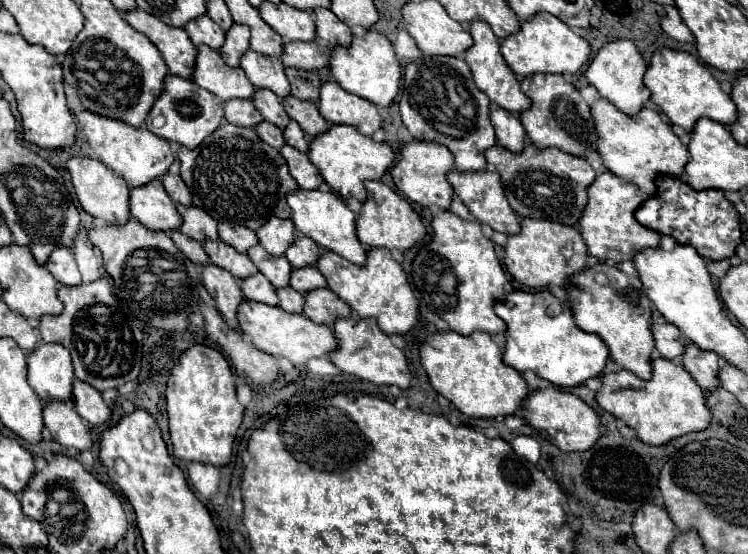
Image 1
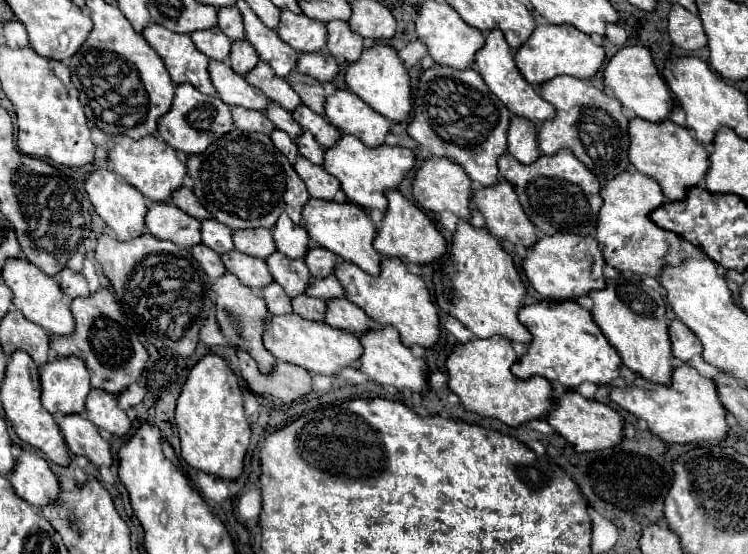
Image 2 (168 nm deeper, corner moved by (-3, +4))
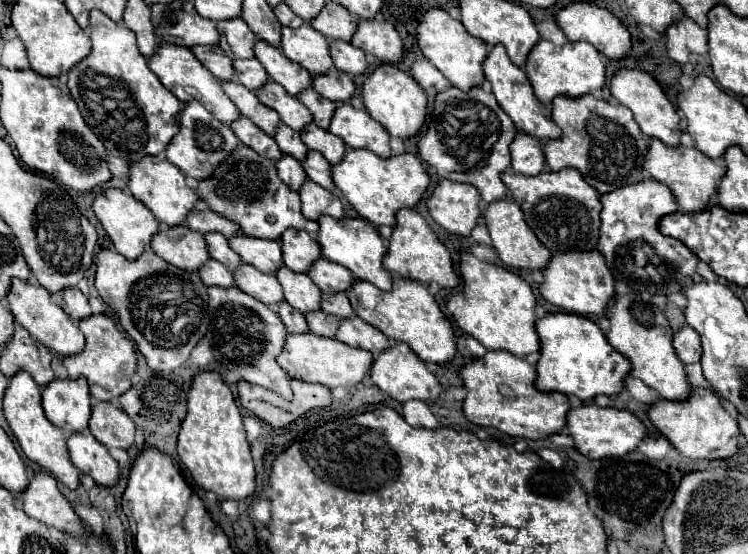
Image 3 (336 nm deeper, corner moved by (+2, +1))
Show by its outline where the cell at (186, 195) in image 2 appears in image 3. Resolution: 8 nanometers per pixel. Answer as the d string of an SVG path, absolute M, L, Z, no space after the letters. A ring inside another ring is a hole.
M206 209L206 211L194 211L194 215L190 215L186 219L186 225L192 229L192 231L198 231L198 233L212 233L212 231L218 231L222 233L226 239L232 239L234 235L240 233L240 227L238 223Z

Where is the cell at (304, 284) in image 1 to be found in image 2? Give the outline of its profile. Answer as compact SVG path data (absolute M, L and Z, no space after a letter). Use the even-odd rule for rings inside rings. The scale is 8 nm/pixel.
M331 274L327 278L313 278L311 284L307 286L305 294L327 300L327 298L333 298L333 296L343 296L343 288L341 288L339 280Z

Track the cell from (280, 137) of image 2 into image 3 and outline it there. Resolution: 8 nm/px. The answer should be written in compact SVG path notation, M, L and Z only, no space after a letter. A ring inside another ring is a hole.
M284 155L284 157L276 163L276 167L278 167L278 177L280 177L292 191L296 191L296 193L302 189L302 185L304 185L306 179L308 179L306 171L302 169L302 163L296 161L296 159L290 157L290 155Z

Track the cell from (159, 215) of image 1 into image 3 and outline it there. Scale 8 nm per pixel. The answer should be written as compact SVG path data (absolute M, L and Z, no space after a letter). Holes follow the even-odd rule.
M186 225L162 227L152 239L152 251L166 263L184 271L198 271L198 267L210 259L204 235Z

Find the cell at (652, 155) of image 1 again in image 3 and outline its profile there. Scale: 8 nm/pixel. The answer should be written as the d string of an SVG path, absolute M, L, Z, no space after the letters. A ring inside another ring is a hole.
M652 139L652 145L650 145L648 153L646 153L644 169L656 181L660 181L660 183L670 187L670 191L674 193L682 213L698 213L698 211L710 209L712 197L718 193L718 183L720 183L720 179L726 173L724 165L716 165L702 151L690 149L690 147L684 147L684 145L680 145L680 147L666 147L658 139Z

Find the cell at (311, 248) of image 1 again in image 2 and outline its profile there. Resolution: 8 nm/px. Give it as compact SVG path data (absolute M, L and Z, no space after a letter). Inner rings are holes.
M313 246L307 250L305 254L305 264L311 270L311 276L329 276L335 268L335 264L339 262L337 254L331 254L331 250L321 248L321 246Z

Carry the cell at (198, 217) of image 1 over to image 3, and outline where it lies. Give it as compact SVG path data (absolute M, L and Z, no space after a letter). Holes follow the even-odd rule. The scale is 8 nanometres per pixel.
M206 233L206 243L208 243L208 251L210 251L210 257L220 261L222 265L226 265L230 271L236 271L238 265L242 263L240 255L234 253L226 241L224 235L220 233Z

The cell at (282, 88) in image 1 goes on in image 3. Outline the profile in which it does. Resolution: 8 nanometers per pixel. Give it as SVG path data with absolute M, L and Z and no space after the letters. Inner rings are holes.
M268 81L262 91L254 91L258 95L258 99L268 105L270 109L274 109L280 115L280 121L284 125L288 125L294 131L302 131L306 125L310 125L312 121L312 113L292 95L286 93L286 89L282 89L278 83Z

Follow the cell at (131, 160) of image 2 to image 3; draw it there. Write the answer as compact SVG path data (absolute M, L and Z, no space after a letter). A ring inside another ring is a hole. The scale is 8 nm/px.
M158 155L156 157L146 157L146 159L130 165L128 189L166 227L178 227L178 225L182 225L186 221L188 213L192 213L192 209L196 209L196 205L200 201L200 197L186 185L182 171L178 171L178 167L174 167L164 157L158 157Z

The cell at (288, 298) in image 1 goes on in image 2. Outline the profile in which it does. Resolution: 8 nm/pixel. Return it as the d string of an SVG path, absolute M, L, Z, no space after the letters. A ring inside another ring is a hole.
M299 294L291 300L293 304L293 312L303 316L303 318L309 318L309 320L323 320L323 314L325 314L325 300L319 300L319 298L311 298L307 294Z

